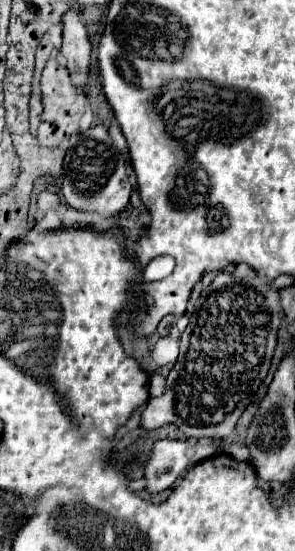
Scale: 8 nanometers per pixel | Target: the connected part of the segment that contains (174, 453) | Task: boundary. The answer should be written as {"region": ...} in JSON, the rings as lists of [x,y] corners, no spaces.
{"region":[[[157,441],[145,465],[145,489],[149,493],[169,489],[175,479],[179,479],[179,475],[187,469],[187,465],[191,465],[189,441]]]}

